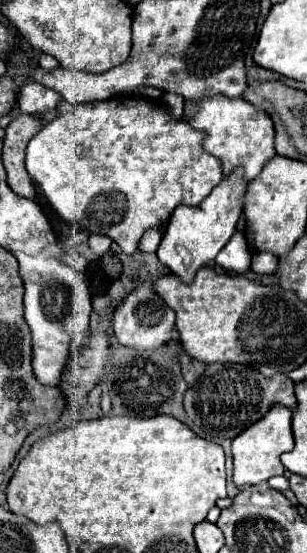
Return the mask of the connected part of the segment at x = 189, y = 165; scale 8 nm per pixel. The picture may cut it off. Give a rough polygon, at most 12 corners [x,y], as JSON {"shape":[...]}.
{"shape":[[160,102],[74,106],[28,142],[62,218],[130,256],[224,178]]}

